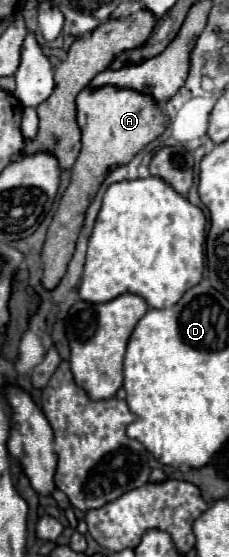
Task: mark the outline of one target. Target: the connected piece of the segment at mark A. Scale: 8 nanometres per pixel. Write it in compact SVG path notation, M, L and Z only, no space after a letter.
M103 85L95 89L83 89L77 95L77 121L83 133L81 153L71 169L71 183L63 193L59 209L47 231L43 245L43 285L53 289L65 275L67 263L75 251L77 235L85 221L87 207L95 199L97 189L105 181L111 169L127 165L147 143L157 139L167 123L161 105L151 93L141 93L135 89L119 89L115 85Z

